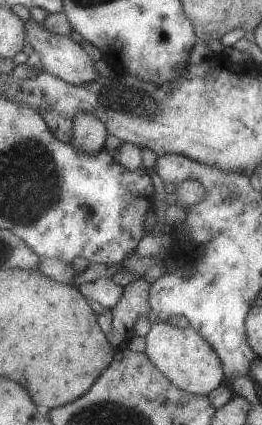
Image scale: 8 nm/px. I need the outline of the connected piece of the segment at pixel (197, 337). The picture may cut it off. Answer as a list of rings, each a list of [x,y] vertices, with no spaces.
[[[159,320],[146,336],[146,352],[167,378],[179,388],[196,395],[210,395],[227,382],[223,360],[214,345],[195,327],[178,328]]]

